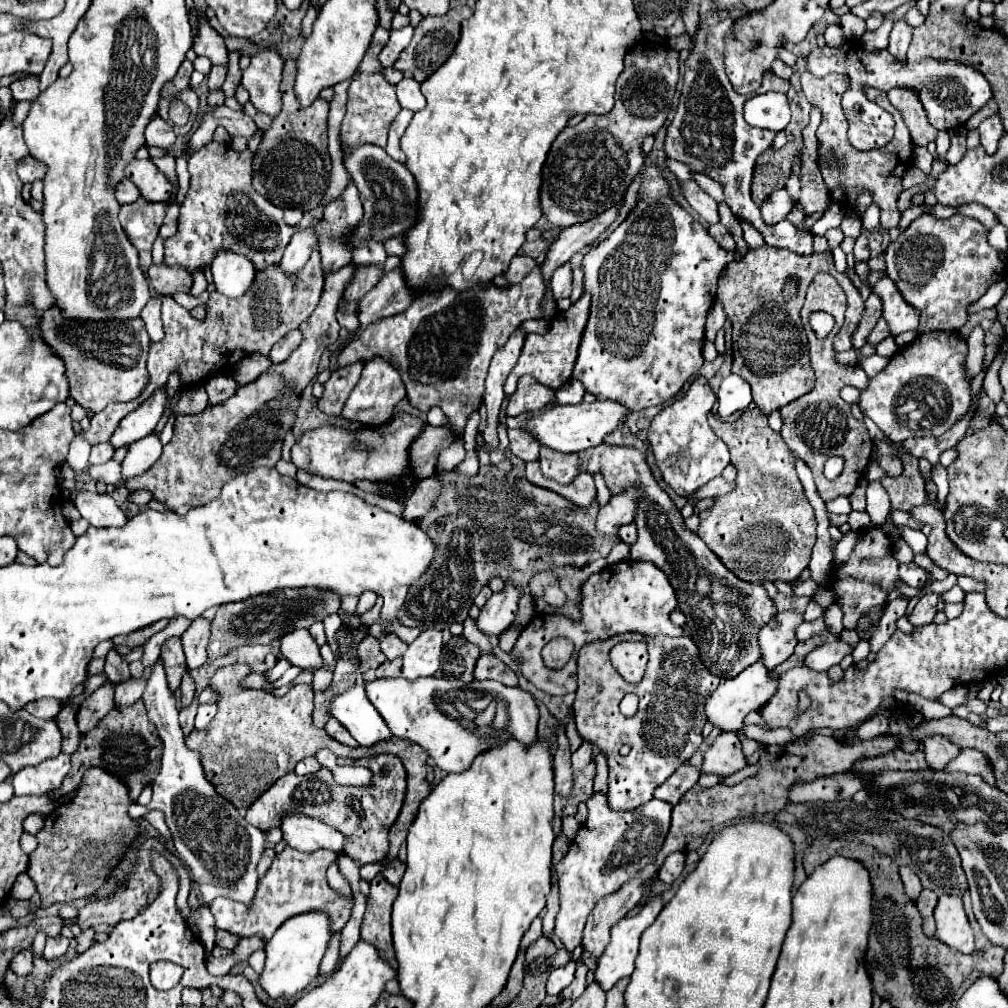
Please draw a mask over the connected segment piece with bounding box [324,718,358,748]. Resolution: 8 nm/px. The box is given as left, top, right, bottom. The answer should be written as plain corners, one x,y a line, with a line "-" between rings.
330,718
330,720
326,722
324,730
326,730
334,740
338,740
338,742
342,742
342,744
350,746
350,748
356,748
356,746
358,746
358,742
350,736
350,732
348,732
346,728
342,728
334,718

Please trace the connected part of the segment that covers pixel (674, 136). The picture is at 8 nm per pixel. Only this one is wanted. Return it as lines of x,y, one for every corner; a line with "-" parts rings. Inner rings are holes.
730,18
716,26
706,26
702,22
696,26
690,56
686,58
684,86
682,86
678,110
666,130
664,152
668,158
684,162
690,170
702,172
714,178
716,182
720,182
724,188
724,198
732,213
746,218
745,220
764,236
766,246
784,248
800,256
810,256
814,254
812,234
804,234
800,228
792,226
788,220
776,226
766,226
760,216
760,208
750,198
754,162
768,146
772,146
776,134
764,128
754,128
746,124
746,120
742,118
742,106
748,100
748,96
740,96
732,90
730,80
726,78
724,66
722,66
724,34
730,28
732,28

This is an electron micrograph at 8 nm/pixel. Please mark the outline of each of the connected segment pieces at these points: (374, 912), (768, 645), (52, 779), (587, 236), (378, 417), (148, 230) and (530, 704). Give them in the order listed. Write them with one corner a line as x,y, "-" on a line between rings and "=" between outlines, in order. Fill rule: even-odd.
376,876
370,882
370,896
368,896
368,906
360,930
360,938
364,942
370,942
390,962
390,966
396,968
396,954
392,946
392,934
390,934
390,914
392,914
392,904
398,896
398,888
388,884
382,876
=
778,612
760,632
758,646
762,654
762,662
768,670
782,664
796,646
794,628
804,622
804,614
800,612
=
58,754
40,762
38,766
26,766
12,776
16,796
42,796
60,788
60,782
70,770
70,756
=
622,202
618,206
612,206
612,210
606,210
602,214
598,214
598,218
590,218
590,222
582,222
582,224
574,224
566,230
560,232
560,238
552,244
546,262
540,266
542,274
544,274
544,282
548,282
552,278
552,272
568,262
578,250
582,250
584,246
592,244
594,240
598,240
598,236
616,220
616,214
620,210
=
374,358
370,362
364,364
362,368
362,376
358,380
358,384
354,386
350,398
346,400
344,404
344,410
342,410
342,418
346,418
348,422
360,422
360,424
366,424
366,426
380,426
380,424
386,424
392,416
392,410
394,406
406,396
406,388
400,380
400,374
398,370
388,364
386,360
382,358
=
136,200
132,204
120,206
120,224
124,226
124,232
128,240
136,246
140,256
140,268
146,272
152,264
152,242
158,236
158,230
162,226
166,214
166,204
154,204
154,202
142,202
=
502,686
502,698
508,708
510,724
504,732
504,740
518,740
524,746
532,746
536,742
536,726
538,726
538,706
530,692
520,688
506,688

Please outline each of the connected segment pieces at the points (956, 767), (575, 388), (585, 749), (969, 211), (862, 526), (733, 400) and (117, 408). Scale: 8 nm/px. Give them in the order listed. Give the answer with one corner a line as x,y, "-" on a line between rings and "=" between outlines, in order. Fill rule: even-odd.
964,748
964,750
958,754
958,758
956,758
954,762
950,762
950,764
948,764
945,771
959,771
966,772
966,774
978,774
978,776
982,776
990,786
997,787
996,782
994,782
992,768
990,768
990,764
988,764
988,760
986,760
986,758
982,758
982,754
978,754
978,752
976,752
976,750
972,750
972,748
=
570,379
565,385
556,391
556,400
560,405
576,405
583,401
585,389
582,383
575,379
=
582,742
582,746
572,754
572,768
574,770
584,770
592,762
592,744
=
968,204
964,208
958,208
960,216
970,216
976,218
978,222
982,222
986,228
992,228
994,224
998,224
998,220
994,218
994,214
986,208
986,206
978,206
978,204
=
852,511
848,515
848,524
852,531
857,531
858,533
863,532
868,526
870,526
870,517
866,511
=
730,374
722,380
718,390
718,414
722,418
734,414
736,410
746,410
750,402
752,402
752,392
750,384
744,378
=
314,248
310,260
298,274
294,276
284,276
278,274
278,266
266,266
266,270
256,270
256,278
250,286
250,290
238,298
226,298
218,292
212,292
206,302
206,318
198,322
196,318
190,316
188,310
178,306
170,296
162,298
162,320
164,320
164,332
166,336
150,344
148,350
148,374
150,374
150,384
146,390
136,398
126,404
110,404
106,410
96,414
90,420
90,428
82,432
82,436
90,442
108,442
112,432
116,430
118,422
132,410
136,410
150,394
156,390
164,388
168,382
168,376
176,372
180,376
180,386
200,386
206,382
210,376
216,376
224,372
224,366
234,368
242,358
250,354
268,354
270,348
284,338
290,330
298,328
300,322
304,322
314,308
318,306
320,294
324,286
324,274
320,266
320,254

